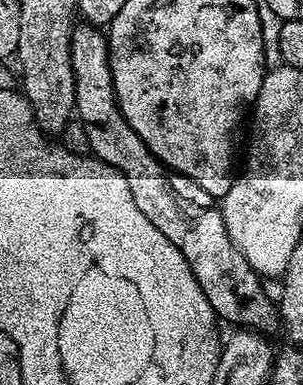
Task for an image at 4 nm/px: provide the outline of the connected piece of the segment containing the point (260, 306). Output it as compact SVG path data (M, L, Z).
M80 23L73 28L70 47L74 79L76 80L75 116L86 131L86 139L92 148L91 156L107 165L115 165L116 170L130 183L130 195L138 203L138 211L182 251L190 271L202 287L210 307L221 322L229 321L232 327L247 327L257 333L272 335L281 328L280 311L277 302L264 290L265 282L259 273L246 263L246 255L234 247L226 231L224 216L219 208L199 205L188 197L205 196L202 187L181 173L160 162L150 147L138 139L138 131L126 123L120 106L116 103L116 92L112 82L112 68L108 58L108 38L97 26Z

